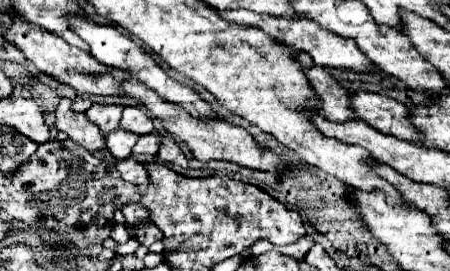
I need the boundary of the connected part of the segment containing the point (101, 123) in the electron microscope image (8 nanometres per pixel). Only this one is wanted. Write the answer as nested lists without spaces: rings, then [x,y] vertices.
[[[92,105],[86,111],[86,117],[98,125],[98,129],[102,133],[110,133],[116,131],[120,127],[120,117],[122,117],[122,109],[120,105]]]

